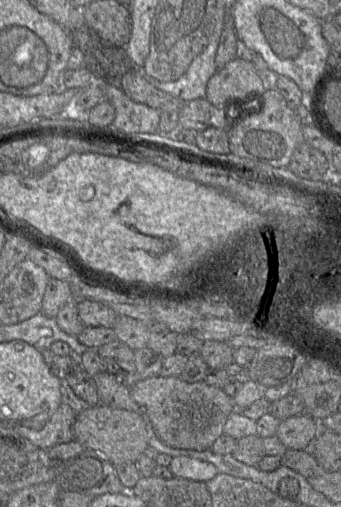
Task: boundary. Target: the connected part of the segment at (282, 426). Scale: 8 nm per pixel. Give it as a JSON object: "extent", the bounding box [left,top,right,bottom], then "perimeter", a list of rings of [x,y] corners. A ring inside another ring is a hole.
{"extent":[275,412,320,450],"perimeter":[[[304,412],[281,420],[275,435],[287,449],[304,450],[320,430],[320,422]]]}

